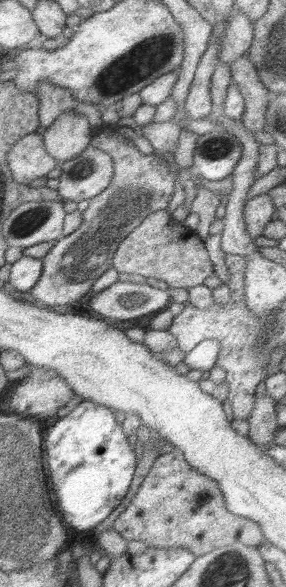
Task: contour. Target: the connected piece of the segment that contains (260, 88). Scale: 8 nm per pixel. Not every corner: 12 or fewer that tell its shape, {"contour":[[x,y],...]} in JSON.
{"contour":[[241,54],[231,68],[243,100],[243,126],[265,130],[269,90]]}

